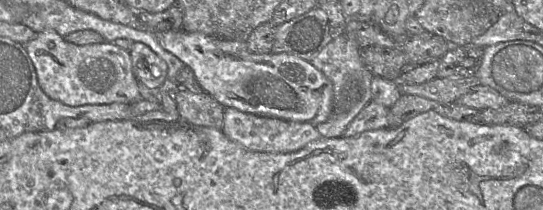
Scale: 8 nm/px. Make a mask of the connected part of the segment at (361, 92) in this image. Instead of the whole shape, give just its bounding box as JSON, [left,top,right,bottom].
[309,30,374,138]

